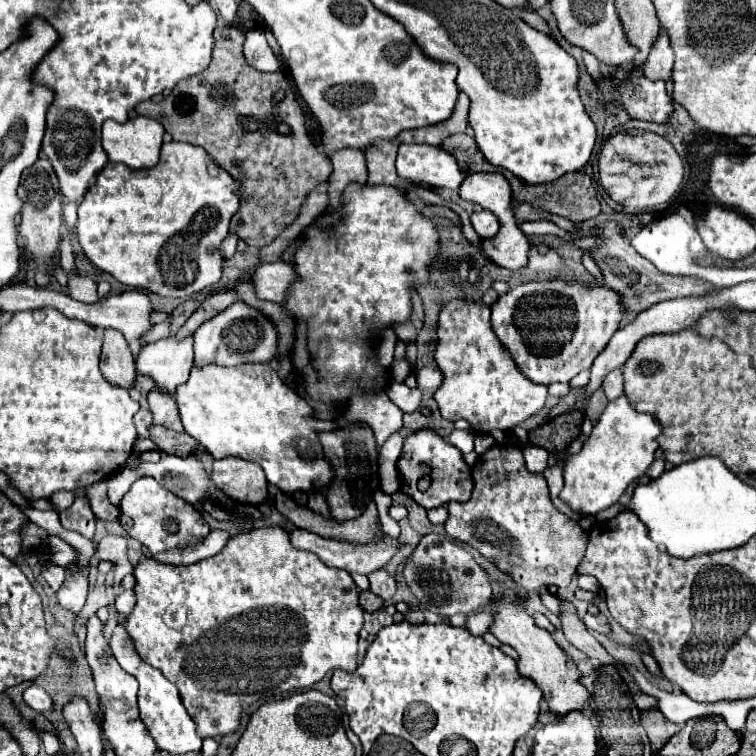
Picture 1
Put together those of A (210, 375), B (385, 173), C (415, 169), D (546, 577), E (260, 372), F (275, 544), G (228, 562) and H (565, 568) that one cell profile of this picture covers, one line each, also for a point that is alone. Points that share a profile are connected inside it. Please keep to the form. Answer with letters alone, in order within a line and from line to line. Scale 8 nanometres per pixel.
A E
B
C
D H
F G

